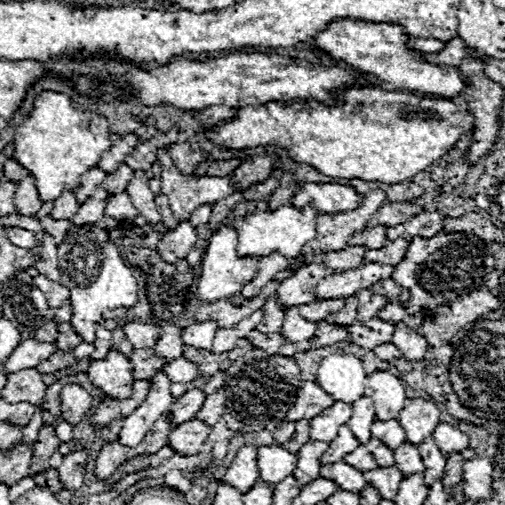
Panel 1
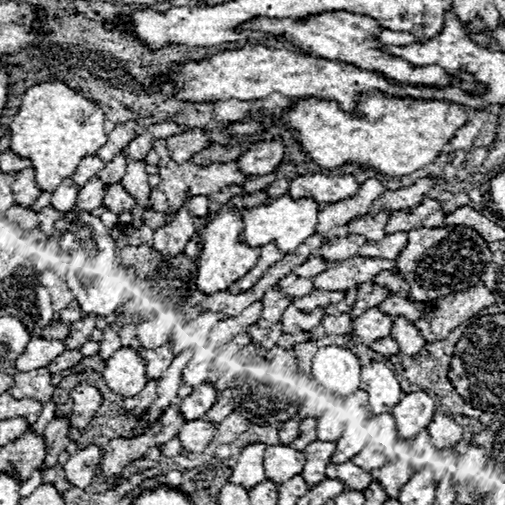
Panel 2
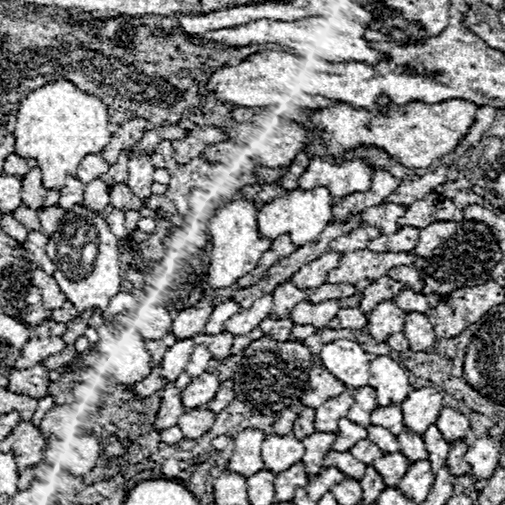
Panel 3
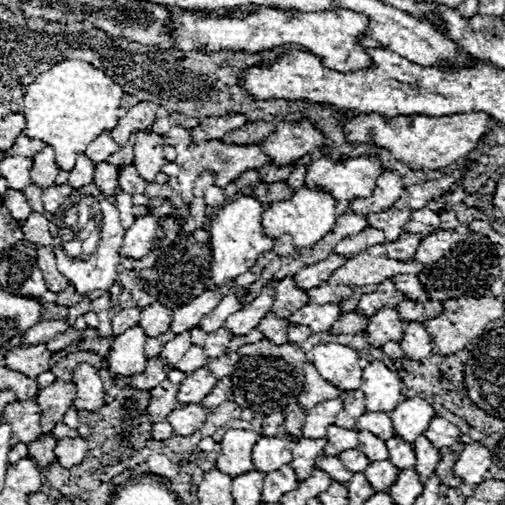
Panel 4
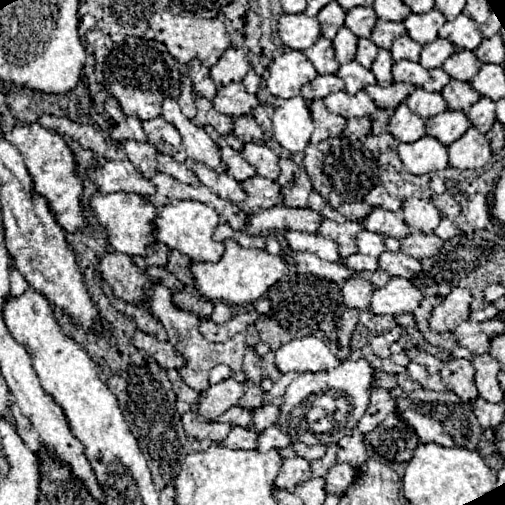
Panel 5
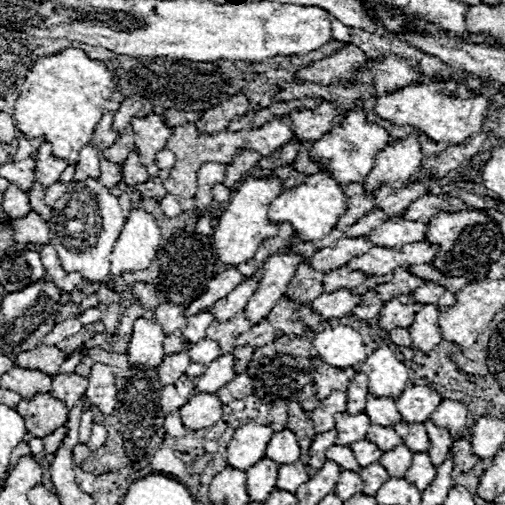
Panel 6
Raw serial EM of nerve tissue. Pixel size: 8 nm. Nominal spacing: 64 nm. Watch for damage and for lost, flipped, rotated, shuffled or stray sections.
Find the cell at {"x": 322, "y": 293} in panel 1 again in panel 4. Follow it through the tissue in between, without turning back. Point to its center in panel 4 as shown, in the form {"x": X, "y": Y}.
{"x": 362, "y": 270}

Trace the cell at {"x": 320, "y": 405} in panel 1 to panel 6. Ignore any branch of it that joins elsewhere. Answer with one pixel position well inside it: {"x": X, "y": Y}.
{"x": 327, "y": 379}

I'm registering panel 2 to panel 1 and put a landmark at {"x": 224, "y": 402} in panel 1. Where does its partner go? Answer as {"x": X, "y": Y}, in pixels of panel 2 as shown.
{"x": 230, "y": 405}

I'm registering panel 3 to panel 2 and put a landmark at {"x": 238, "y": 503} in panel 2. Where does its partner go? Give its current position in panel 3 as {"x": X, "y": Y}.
{"x": 236, "y": 496}

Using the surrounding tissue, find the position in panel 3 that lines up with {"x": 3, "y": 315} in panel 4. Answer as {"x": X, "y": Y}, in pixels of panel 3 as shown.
{"x": 3, "y": 331}

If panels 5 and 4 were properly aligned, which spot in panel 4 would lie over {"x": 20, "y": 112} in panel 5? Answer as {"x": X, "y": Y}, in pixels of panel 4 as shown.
{"x": 499, "y": 138}

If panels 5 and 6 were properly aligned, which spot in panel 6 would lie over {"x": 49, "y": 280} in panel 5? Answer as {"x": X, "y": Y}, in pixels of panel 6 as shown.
{"x": 334, "y": 64}

